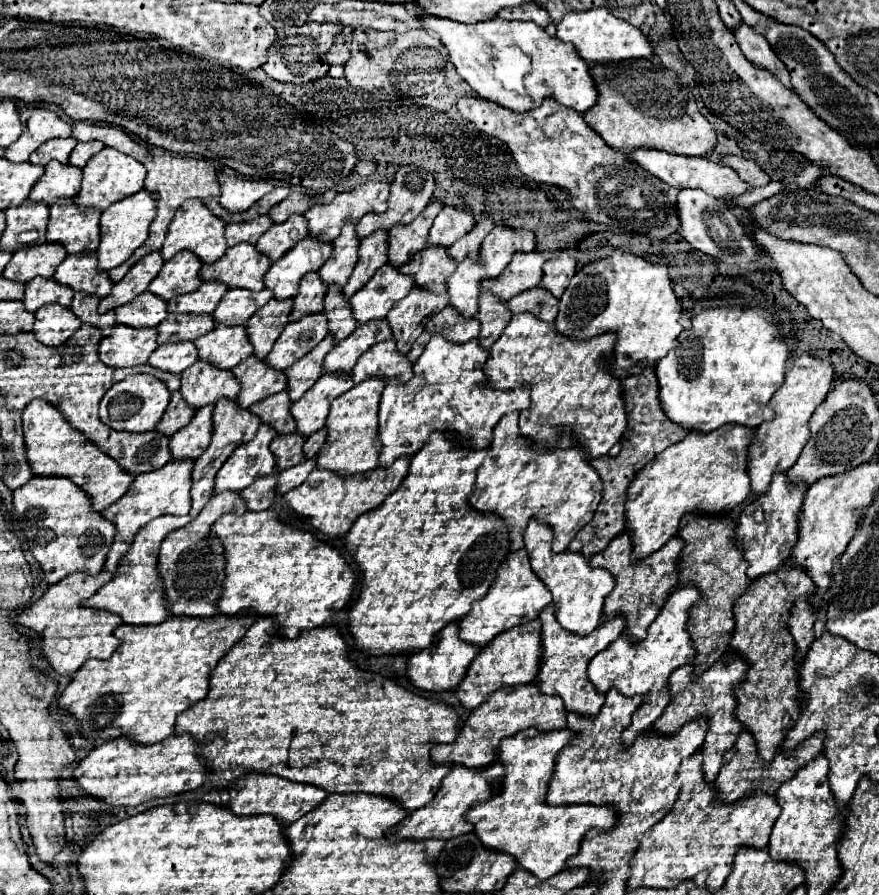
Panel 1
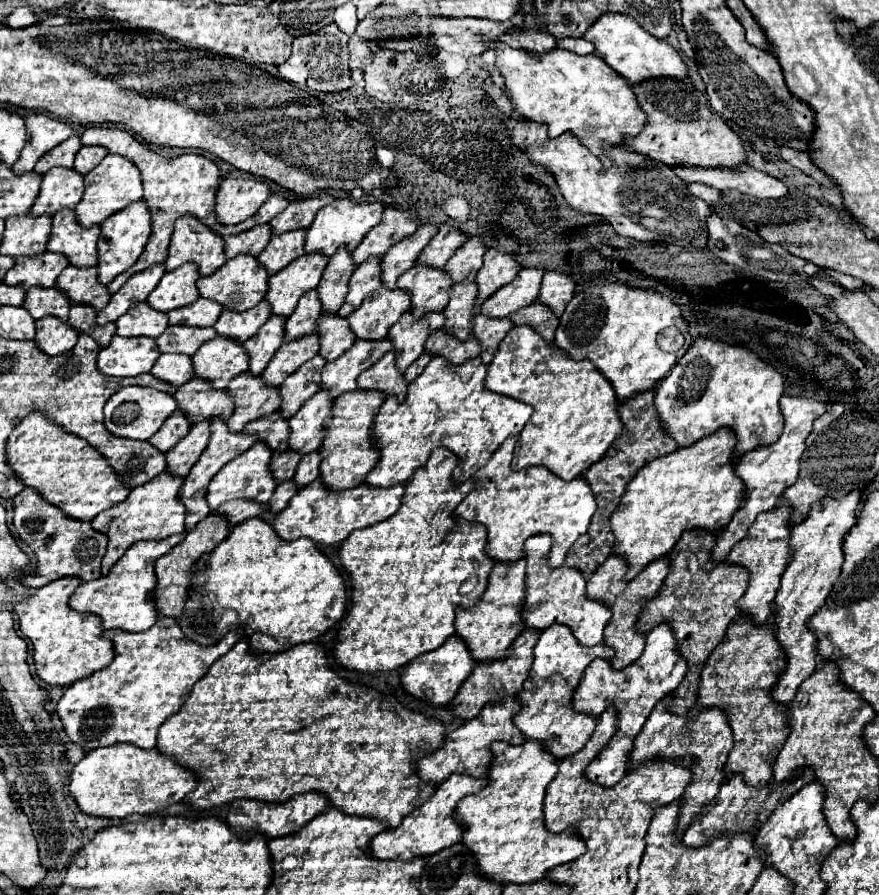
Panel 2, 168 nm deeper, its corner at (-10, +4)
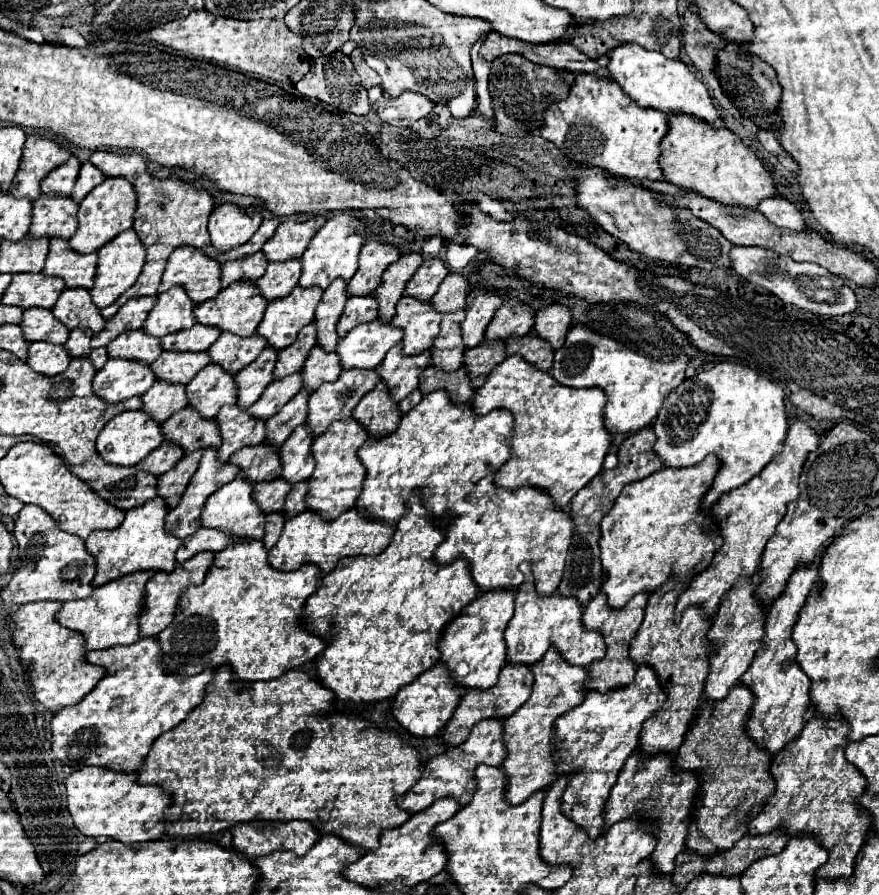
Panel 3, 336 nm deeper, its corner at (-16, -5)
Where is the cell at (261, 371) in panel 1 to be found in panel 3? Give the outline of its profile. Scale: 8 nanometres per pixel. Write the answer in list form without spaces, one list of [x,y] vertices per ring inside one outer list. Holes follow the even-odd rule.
[[[238,404],[224,406],[224,410],[216,414],[216,420],[222,432],[222,446],[218,450],[220,460],[228,460],[236,450],[260,444],[266,438],[266,420],[248,414],[248,410]]]

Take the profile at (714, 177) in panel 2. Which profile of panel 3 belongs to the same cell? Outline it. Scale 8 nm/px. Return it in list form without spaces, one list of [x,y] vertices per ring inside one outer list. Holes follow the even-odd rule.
[[[774,196],[774,198],[764,198],[758,204],[758,210],[776,226],[780,228],[790,228],[790,230],[804,230],[804,218],[802,212],[788,202],[782,196]]]

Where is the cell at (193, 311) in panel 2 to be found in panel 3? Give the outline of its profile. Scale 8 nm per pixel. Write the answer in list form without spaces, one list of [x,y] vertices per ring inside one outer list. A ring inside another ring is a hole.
[[[196,322],[192,328],[178,330],[178,332],[164,336],[162,348],[164,350],[200,352],[200,350],[208,350],[208,346],[212,346],[212,342],[216,342],[218,336],[220,336],[220,330],[216,330],[216,326],[200,326]]]

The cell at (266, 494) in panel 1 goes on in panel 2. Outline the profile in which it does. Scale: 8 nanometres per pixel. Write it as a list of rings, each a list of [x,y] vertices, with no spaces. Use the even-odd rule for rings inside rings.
[[[234,499],[234,501],[220,505],[216,511],[212,511],[212,515],[224,515],[230,525],[238,525],[250,517],[260,517],[264,511],[266,511],[266,507],[256,505],[254,501]]]

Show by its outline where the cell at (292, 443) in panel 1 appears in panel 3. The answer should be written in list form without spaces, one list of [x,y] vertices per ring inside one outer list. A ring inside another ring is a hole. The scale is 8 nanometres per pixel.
[[[274,478],[270,482],[258,482],[254,486],[254,494],[256,500],[260,502],[260,508],[264,508],[266,514],[270,514],[272,510],[282,510],[284,508],[284,500],[286,494],[290,492],[292,484],[284,478]]]

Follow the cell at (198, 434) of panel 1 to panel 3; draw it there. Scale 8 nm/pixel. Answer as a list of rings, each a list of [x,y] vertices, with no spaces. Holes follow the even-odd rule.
[[[202,450],[188,452],[172,470],[164,472],[158,478],[158,496],[162,496],[170,508],[174,508],[180,502],[188,482],[196,472],[196,466],[200,464],[200,458],[202,458]]]

